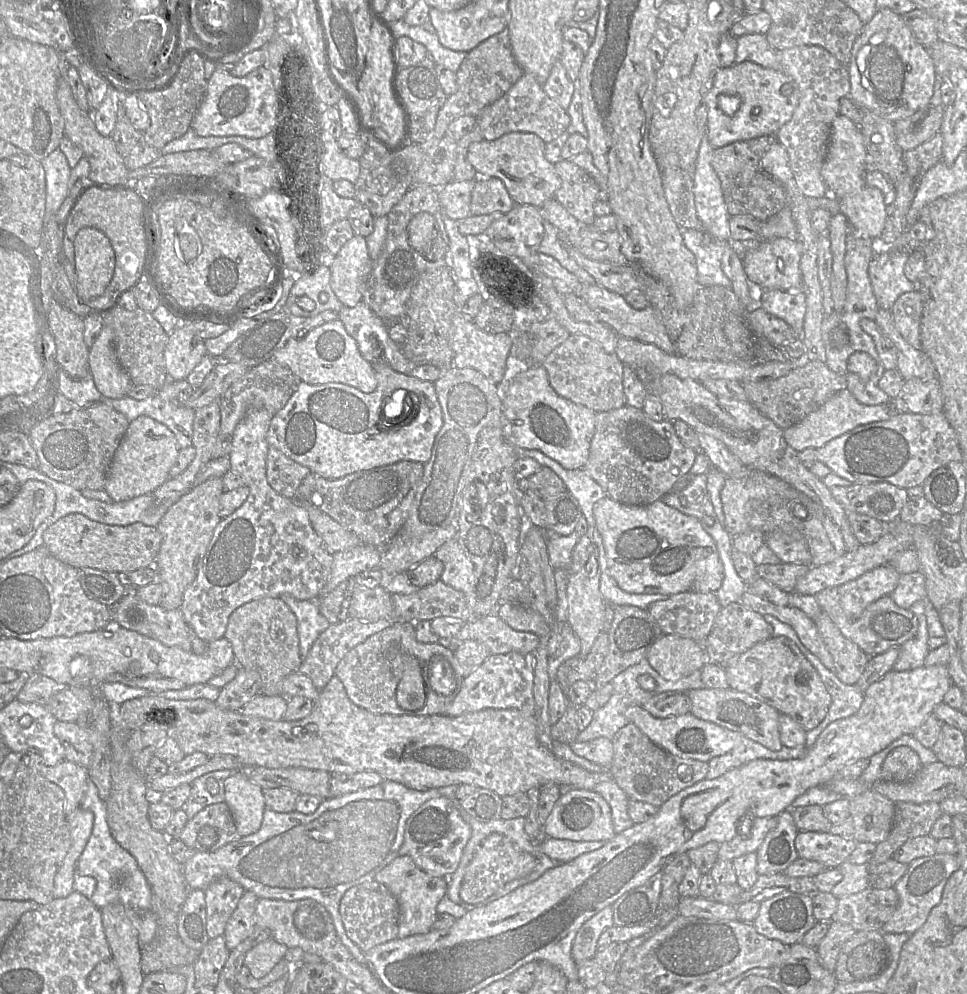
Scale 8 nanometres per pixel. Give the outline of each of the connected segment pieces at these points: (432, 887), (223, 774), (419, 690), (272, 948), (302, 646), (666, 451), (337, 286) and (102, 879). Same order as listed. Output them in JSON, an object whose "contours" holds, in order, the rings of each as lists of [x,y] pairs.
{"contours":[[[[406,854],[397,856],[376,874],[374,880],[384,884],[397,899],[399,904],[398,938],[423,934],[432,929],[437,915],[436,906],[447,892],[447,878],[429,875]]],[[[223,769],[206,773],[191,783],[191,793],[181,809],[192,819],[211,804],[225,802],[225,781],[236,770]]],[[[416,658],[409,660],[409,665],[403,664],[403,676],[397,686],[396,700],[406,710],[419,710],[425,704],[425,685]]],[[[271,937],[251,948],[245,956],[244,965],[249,969],[252,976],[261,978],[268,974],[279,962],[288,947]]],[[[282,594],[280,598],[296,616],[299,649],[303,660],[319,635],[332,623],[321,614],[316,600],[298,600],[288,594]]],[[[624,406],[596,413],[595,432],[590,442],[584,469],[607,493],[607,496],[626,505],[649,505],[670,492],[674,483],[687,475],[697,451],[686,446],[677,436],[670,420],[655,421],[643,409]]],[[[354,235],[335,255],[330,286],[344,306],[354,307],[362,301],[372,267],[366,238],[360,235]]],[[[90,778],[81,807],[93,812],[94,823],[91,836],[76,862],[76,871],[96,880],[91,901],[97,908],[113,902],[119,902],[124,906],[127,917],[138,932],[141,954],[141,947],[152,942],[157,931],[157,916],[152,910],[151,886],[135,858],[113,838],[107,823],[106,803],[99,797],[98,789]]]]}

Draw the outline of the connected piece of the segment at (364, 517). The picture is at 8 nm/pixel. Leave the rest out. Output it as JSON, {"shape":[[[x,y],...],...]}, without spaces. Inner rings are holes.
{"shape":[[[404,460],[338,479],[327,479],[310,471],[297,488],[295,498],[319,508],[358,536],[363,543],[383,549],[398,534],[408,518],[423,475],[423,466],[419,462]]]}

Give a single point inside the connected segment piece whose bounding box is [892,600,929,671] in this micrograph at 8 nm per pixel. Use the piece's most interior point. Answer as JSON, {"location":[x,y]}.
{"location":[913,652]}

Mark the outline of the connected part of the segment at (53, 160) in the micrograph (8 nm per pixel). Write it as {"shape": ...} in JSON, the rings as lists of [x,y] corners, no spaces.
{"shape":[[[59,147],[41,162],[44,167],[46,179],[45,228],[48,221],[55,216],[63,201],[68,196],[71,167]]]}

